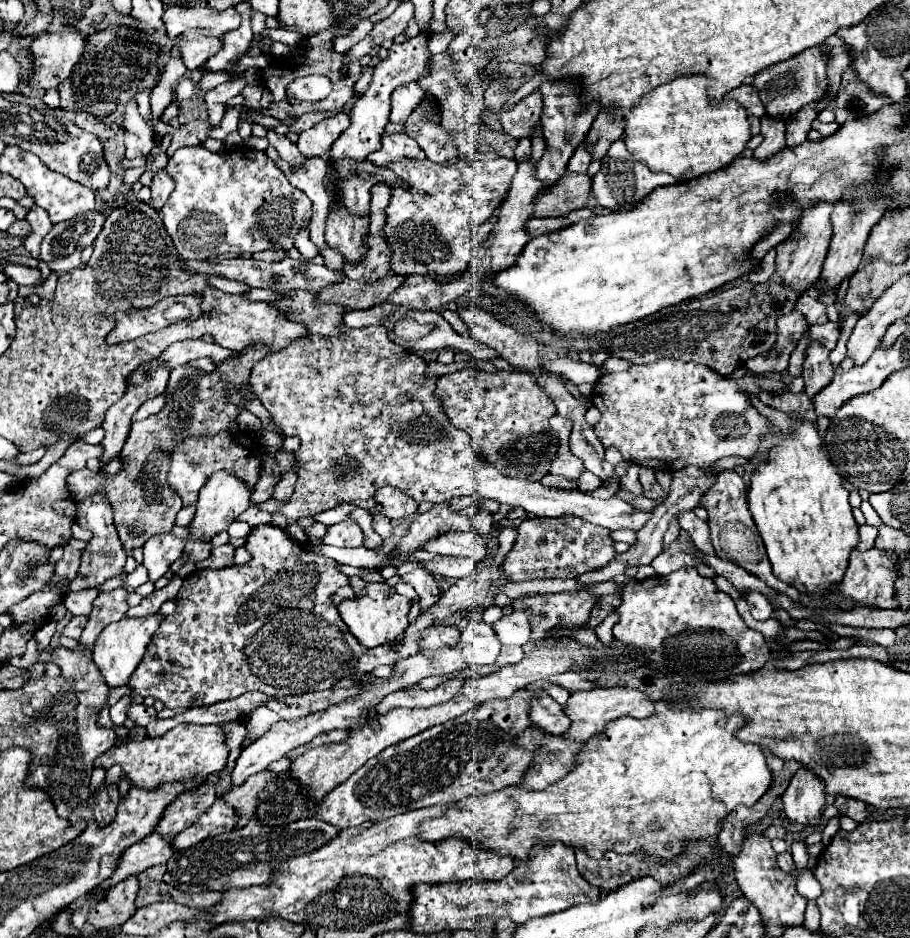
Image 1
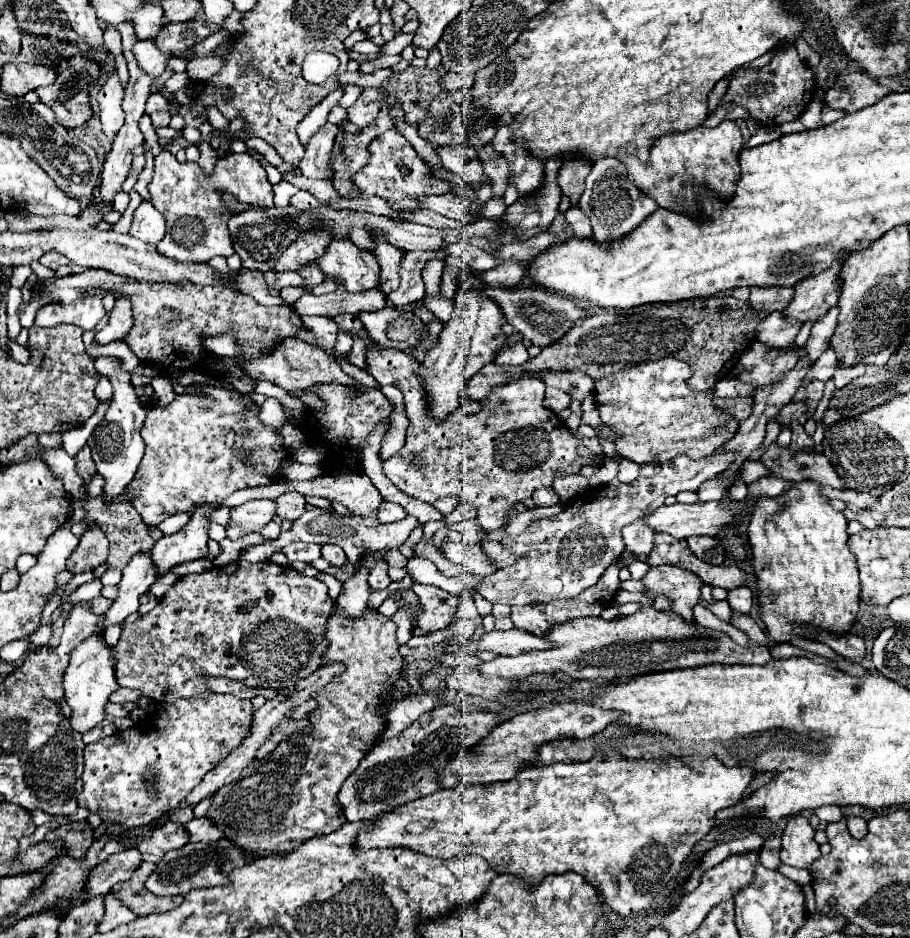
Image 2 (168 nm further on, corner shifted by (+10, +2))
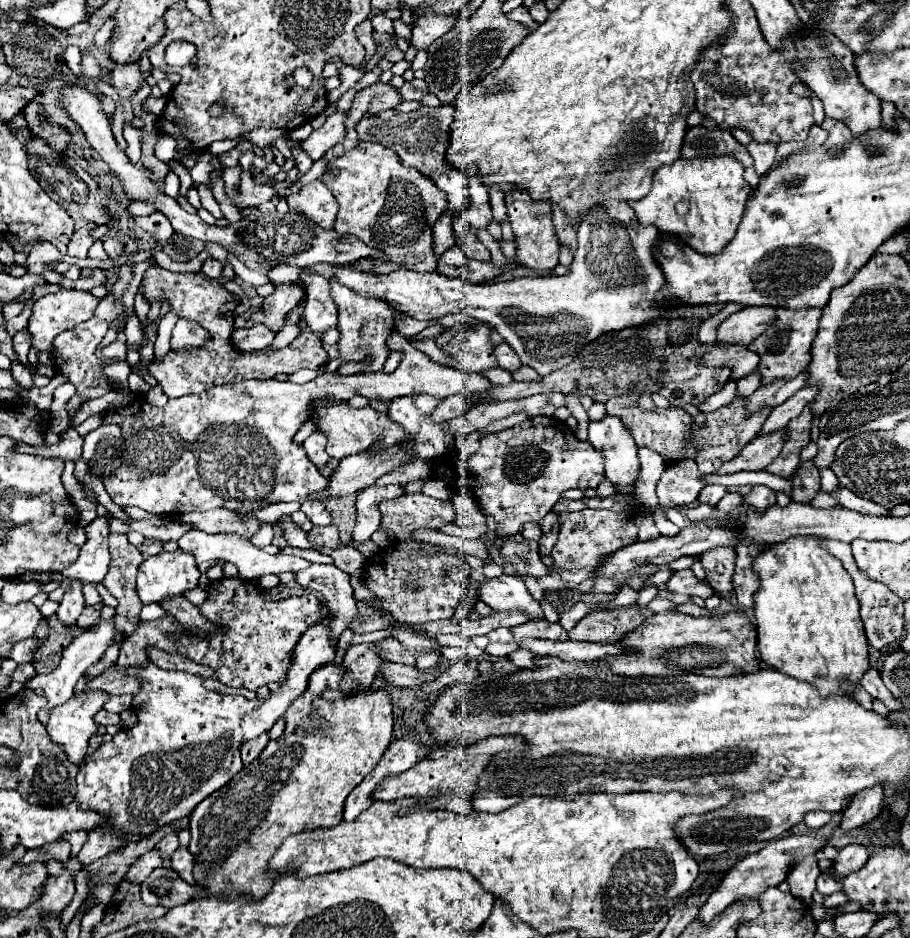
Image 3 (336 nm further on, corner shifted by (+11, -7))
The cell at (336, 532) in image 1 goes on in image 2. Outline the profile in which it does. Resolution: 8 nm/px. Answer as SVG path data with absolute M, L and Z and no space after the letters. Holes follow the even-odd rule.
M321 545L321 553L333 567L341 567L347 561L345 551L341 547L337 547L337 545Z

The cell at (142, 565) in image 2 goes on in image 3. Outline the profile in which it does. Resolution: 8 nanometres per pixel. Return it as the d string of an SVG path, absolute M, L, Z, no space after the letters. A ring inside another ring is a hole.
M110 618L110 620L102 620L102 622L96 624L92 630L88 630L88 632L84 632L84 634L80 634L78 638L72 640L72 644L70 644L70 646L64 650L64 654L62 654L60 666L58 666L52 674L38 674L36 678L30 680L30 686L44 690L44 694L46 694L46 698L48 698L48 704L46 704L44 708L46 708L48 712L50 712L52 708L56 708L56 706L68 702L68 698L72 698L72 694L74 694L74 684L80 680L80 676L84 674L84 670L86 670L88 666L96 664L96 662L102 658L102 654L106 652L106 648L112 644L114 634L116 634L116 628L112 626L112 618Z

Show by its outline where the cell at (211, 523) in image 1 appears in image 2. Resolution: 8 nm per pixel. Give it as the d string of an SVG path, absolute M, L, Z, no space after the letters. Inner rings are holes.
M215 507L195 509L189 523L181 531L173 535L165 535L153 545L151 555L159 569L159 575L167 573L177 563L207 557L207 541L209 541L207 529L211 523L209 517L215 511L217 511Z

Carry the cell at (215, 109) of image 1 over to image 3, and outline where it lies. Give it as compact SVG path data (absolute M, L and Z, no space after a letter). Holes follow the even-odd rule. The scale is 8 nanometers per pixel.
M197 162L196 166L189 172L195 183L209 185L209 173L213 170L211 165L207 165L204 162Z

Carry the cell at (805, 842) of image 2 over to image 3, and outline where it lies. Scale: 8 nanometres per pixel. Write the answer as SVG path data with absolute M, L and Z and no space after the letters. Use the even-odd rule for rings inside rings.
M804 858L792 866L792 874L788 874L790 894L798 898L804 904L812 904L812 894L816 892L816 878L820 876L820 868L816 864L816 858Z

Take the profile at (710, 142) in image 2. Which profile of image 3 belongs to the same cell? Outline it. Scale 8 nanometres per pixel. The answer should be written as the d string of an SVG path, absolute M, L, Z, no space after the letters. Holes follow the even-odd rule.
M698 158L694 162L676 160L670 166L656 170L652 190L640 202L628 206L636 212L640 226L656 226L660 234L682 240L700 254L720 254L736 236L742 222L750 184L744 180L744 166L734 158Z

